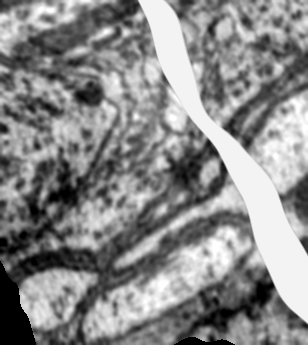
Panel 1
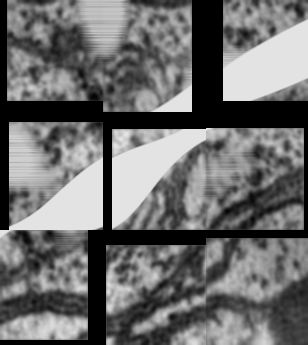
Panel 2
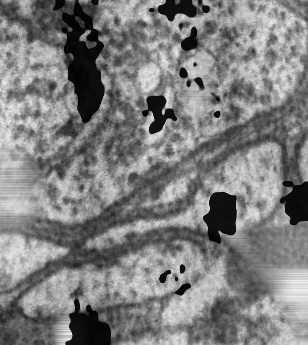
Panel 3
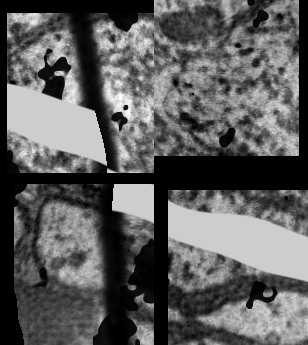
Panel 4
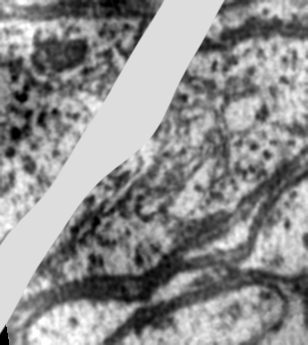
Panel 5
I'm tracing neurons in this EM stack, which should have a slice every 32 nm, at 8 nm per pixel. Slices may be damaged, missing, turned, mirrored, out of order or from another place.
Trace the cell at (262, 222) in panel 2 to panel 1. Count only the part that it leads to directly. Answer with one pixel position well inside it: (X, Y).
(299, 134)

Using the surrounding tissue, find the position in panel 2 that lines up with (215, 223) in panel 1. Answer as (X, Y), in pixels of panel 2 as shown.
(216, 307)

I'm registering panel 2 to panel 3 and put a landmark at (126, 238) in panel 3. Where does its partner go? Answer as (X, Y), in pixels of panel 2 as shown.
(171, 318)

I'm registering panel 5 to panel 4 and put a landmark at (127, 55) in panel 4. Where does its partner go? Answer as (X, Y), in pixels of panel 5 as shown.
(186, 83)

